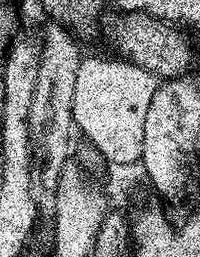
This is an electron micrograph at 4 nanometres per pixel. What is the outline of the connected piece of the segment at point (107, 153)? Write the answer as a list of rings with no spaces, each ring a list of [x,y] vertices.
[[[88,55],[82,57],[77,68],[73,91],[72,118],[74,127],[78,131],[81,130],[81,136],[93,143],[110,165],[128,168],[131,163],[140,161],[143,157],[145,117],[149,112],[150,101],[153,100],[159,79],[147,69],[134,65],[126,59],[112,59]]]

